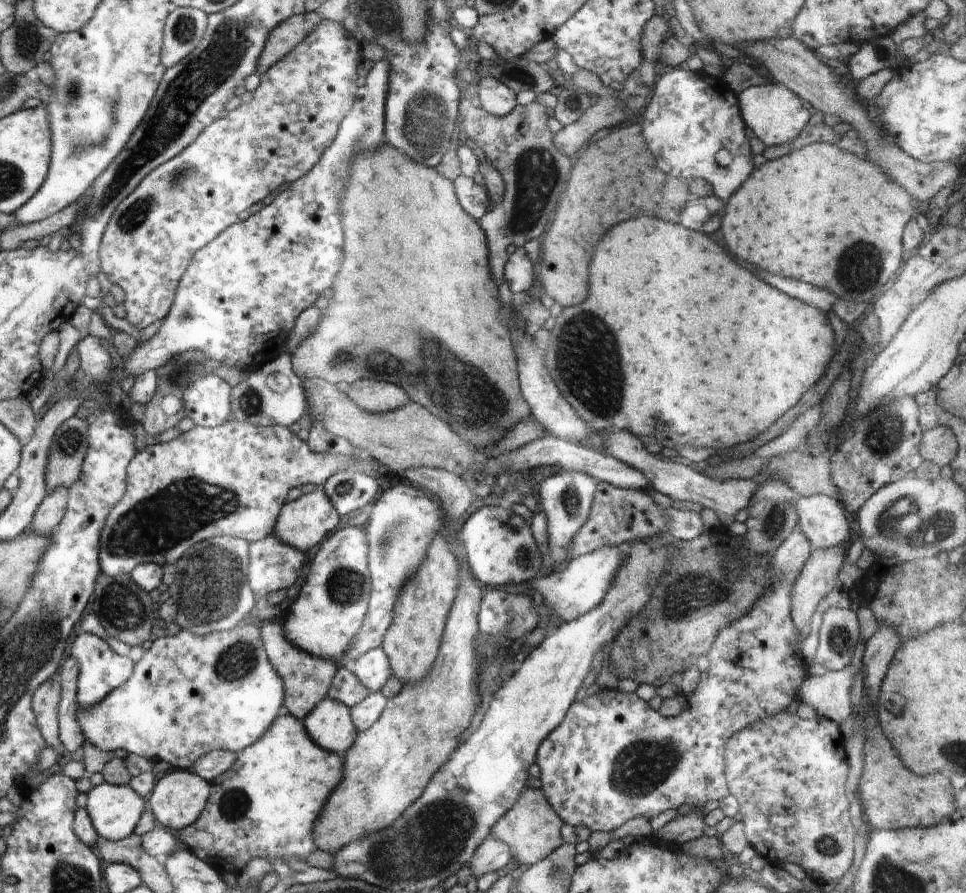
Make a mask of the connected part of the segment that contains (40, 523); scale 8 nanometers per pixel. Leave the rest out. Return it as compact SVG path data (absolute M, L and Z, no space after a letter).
M60 488L50 491L34 513L30 529L41 535L52 533L64 516L68 495L69 489Z

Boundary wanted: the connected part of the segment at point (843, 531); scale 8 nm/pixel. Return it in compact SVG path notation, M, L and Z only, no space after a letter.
M815 494L809 497L796 496L793 500L797 512L797 526L814 549L827 549L847 545L850 526L844 506L838 506L838 498Z

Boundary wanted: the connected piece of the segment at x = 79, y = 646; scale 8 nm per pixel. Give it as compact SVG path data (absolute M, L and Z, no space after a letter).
M90 633L77 636L72 646L71 657L79 664L77 684L78 711L95 708L100 701L122 686L135 673L136 658L118 655L106 643L105 639Z

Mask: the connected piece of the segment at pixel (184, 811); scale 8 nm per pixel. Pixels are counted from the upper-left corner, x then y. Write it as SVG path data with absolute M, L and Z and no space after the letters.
M175 769L174 772L166 774L155 782L148 804L157 824L170 832L177 833L198 820L209 796L210 782L192 771Z

